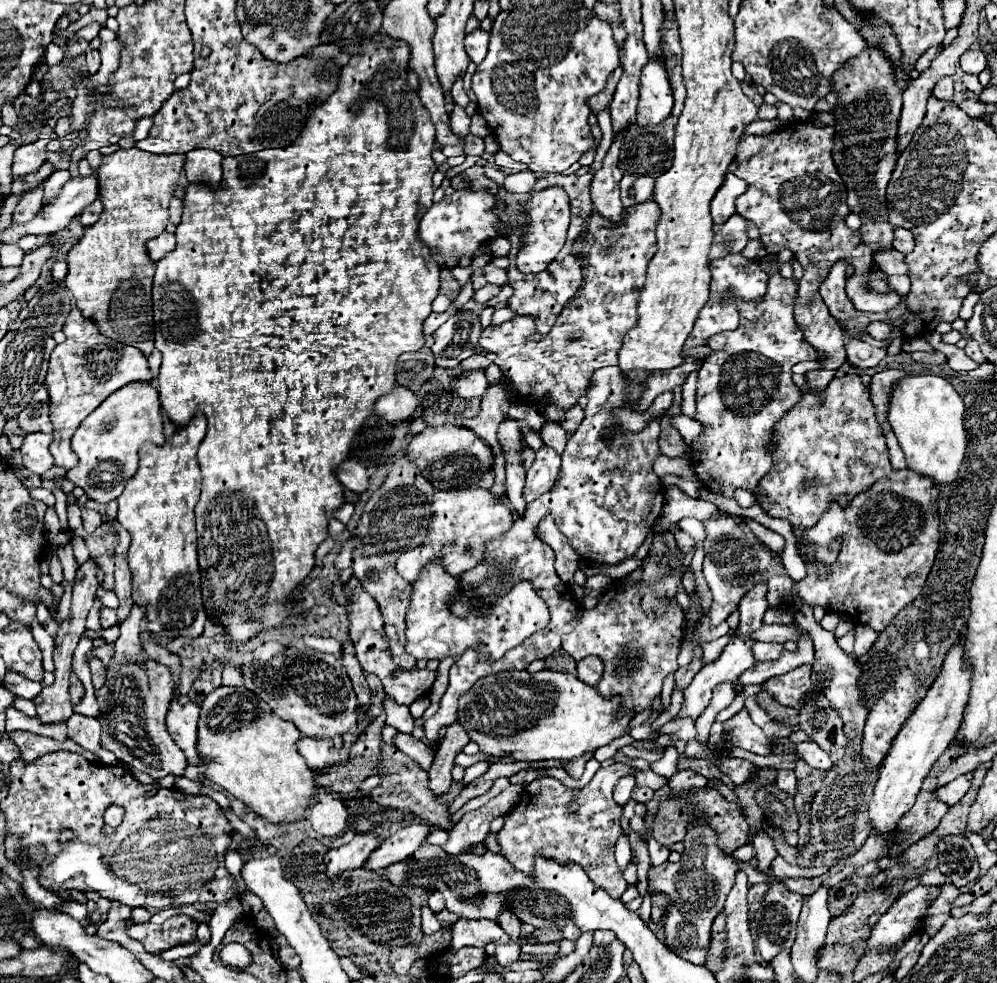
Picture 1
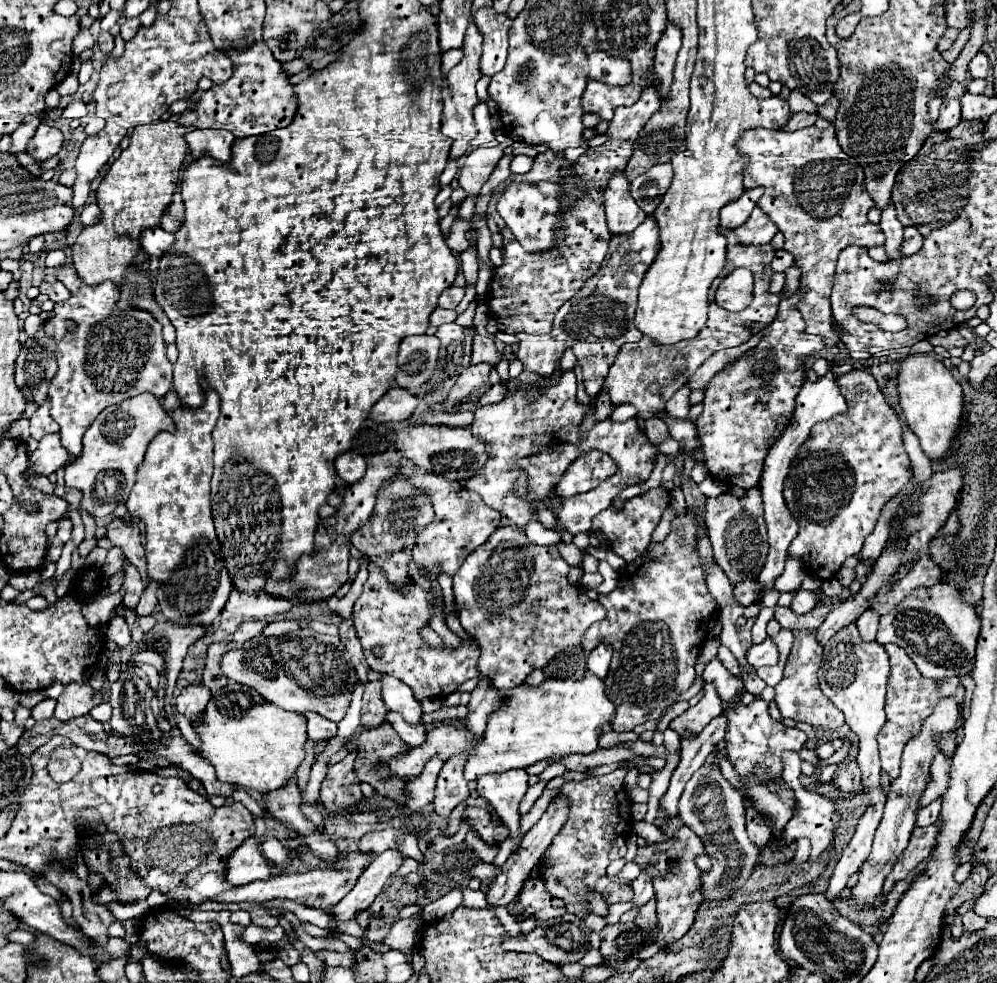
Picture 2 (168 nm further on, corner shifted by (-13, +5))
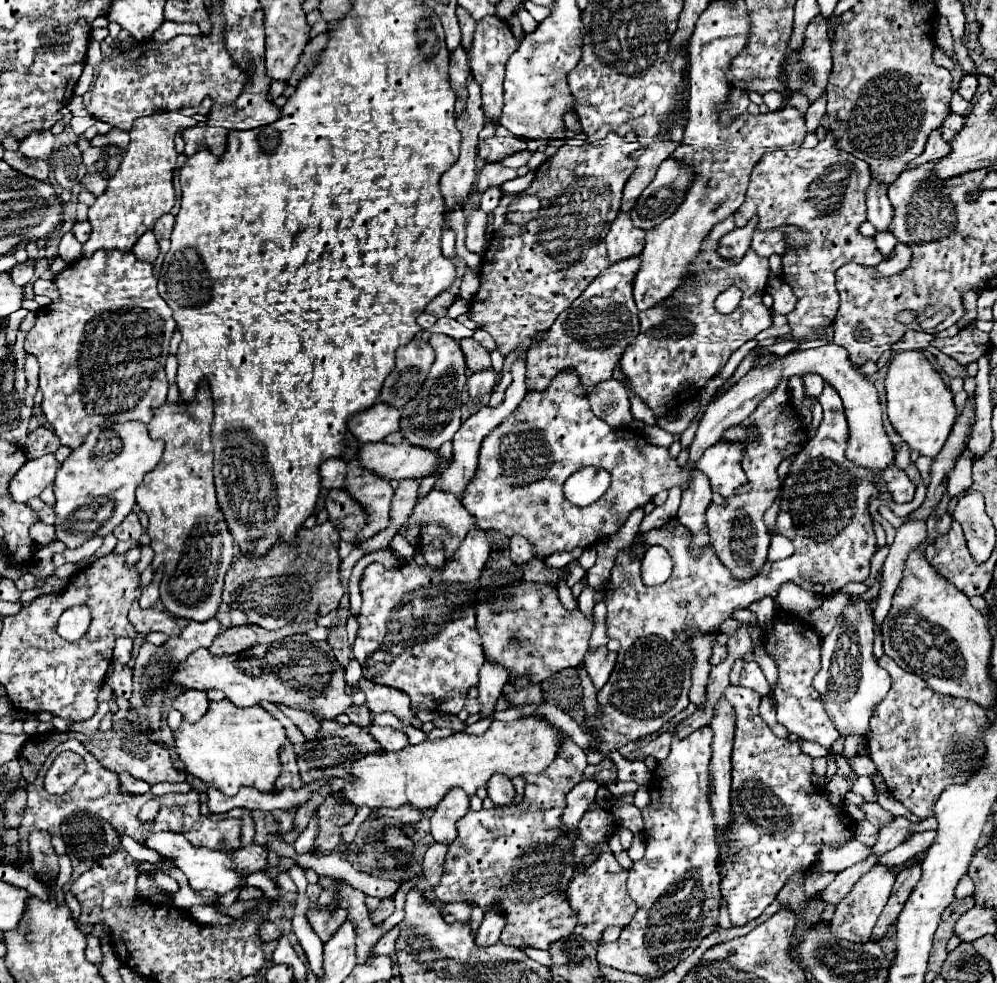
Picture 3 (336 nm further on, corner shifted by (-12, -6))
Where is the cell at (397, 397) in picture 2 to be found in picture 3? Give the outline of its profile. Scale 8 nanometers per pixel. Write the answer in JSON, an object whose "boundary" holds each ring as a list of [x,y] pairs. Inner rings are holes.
{"boundary":[[[378,401],[370,409],[350,417],[348,429],[362,443],[382,441],[388,433],[400,431],[400,419],[402,419],[402,411],[400,409]]]}

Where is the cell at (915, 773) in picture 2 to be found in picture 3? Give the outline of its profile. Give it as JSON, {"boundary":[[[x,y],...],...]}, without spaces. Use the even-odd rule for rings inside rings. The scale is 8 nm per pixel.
{"boundary":[[[876,863],[868,873],[864,873],[858,879],[858,883],[852,887],[852,891],[836,905],[834,919],[830,921],[834,935],[838,939],[848,939],[848,941],[854,941],[854,943],[868,941],[870,935],[872,935],[872,927],[874,927],[878,915],[882,913],[888,897],[890,897],[894,881],[896,881],[894,867],[884,865],[884,863]]]}

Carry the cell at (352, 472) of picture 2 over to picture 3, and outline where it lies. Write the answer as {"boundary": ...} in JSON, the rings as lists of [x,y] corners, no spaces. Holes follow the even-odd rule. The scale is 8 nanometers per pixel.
{"boundary":[[[326,459],[320,465],[322,473],[322,487],[326,489],[338,489],[344,487],[346,481],[346,463],[342,459]]]}

